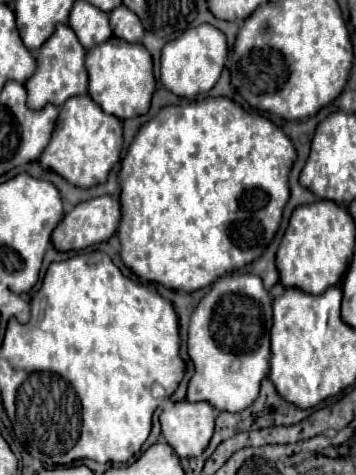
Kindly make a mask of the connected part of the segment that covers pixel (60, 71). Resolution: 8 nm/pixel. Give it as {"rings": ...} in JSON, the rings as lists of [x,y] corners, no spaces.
{"rings":[[[61,23],[59,27],[55,27],[55,33],[51,35],[51,39],[47,39],[47,43],[43,43],[43,47],[35,53],[35,59],[37,59],[37,71],[25,83],[27,105],[31,109],[43,109],[45,103],[63,105],[69,97],[87,93],[87,73],[83,65],[85,49],[67,23]]]}

